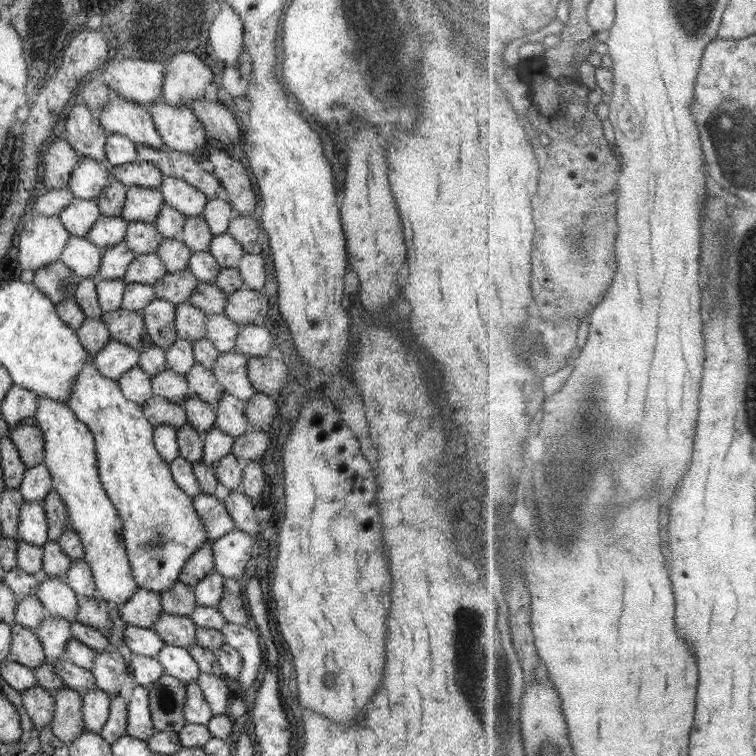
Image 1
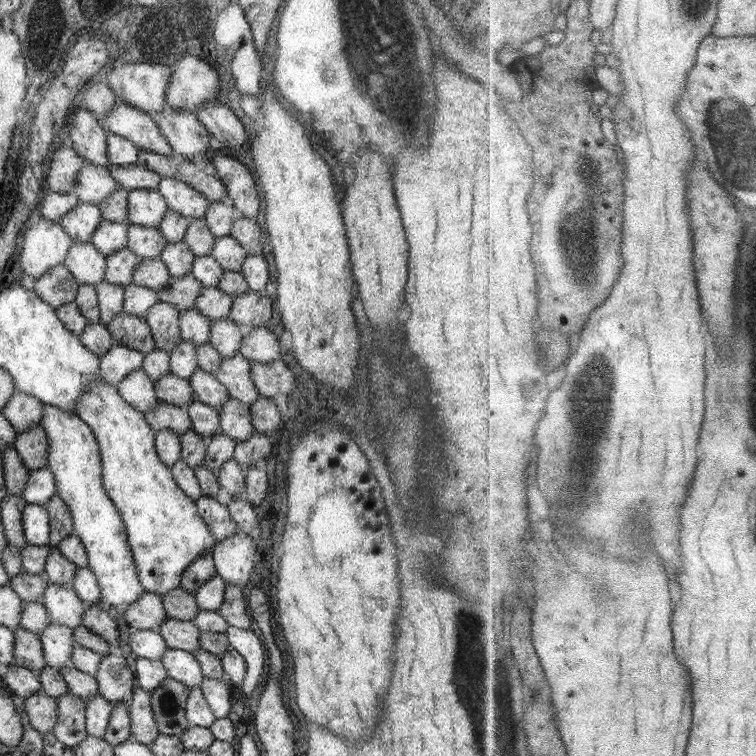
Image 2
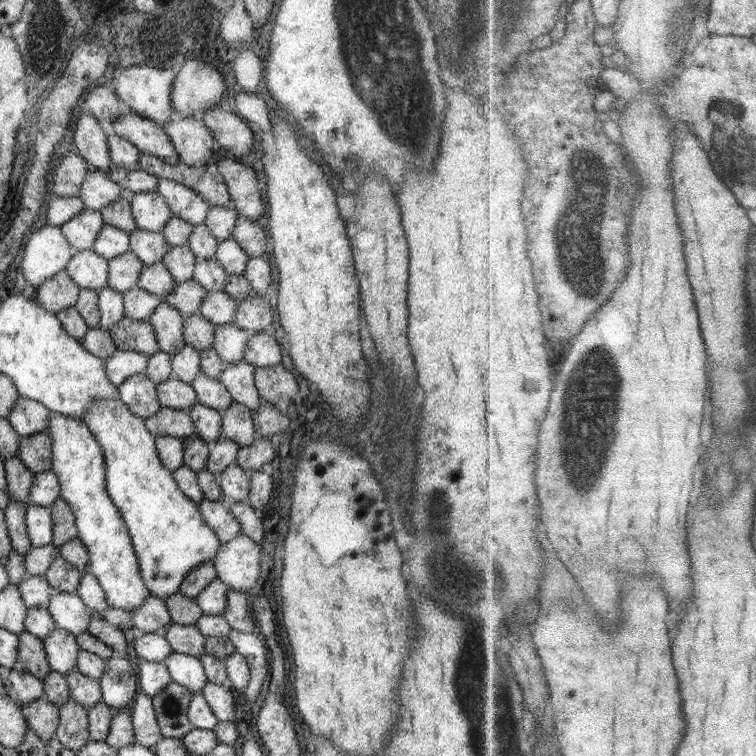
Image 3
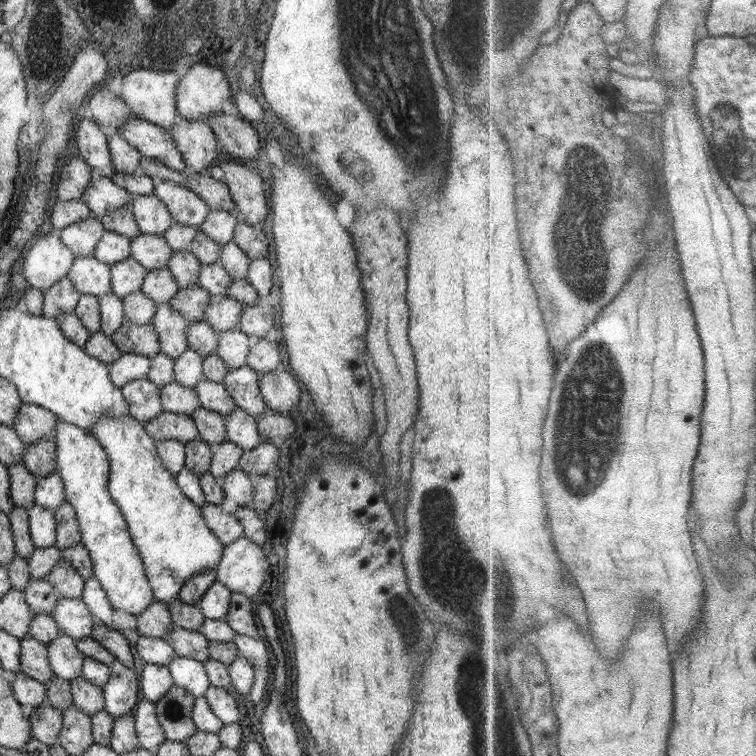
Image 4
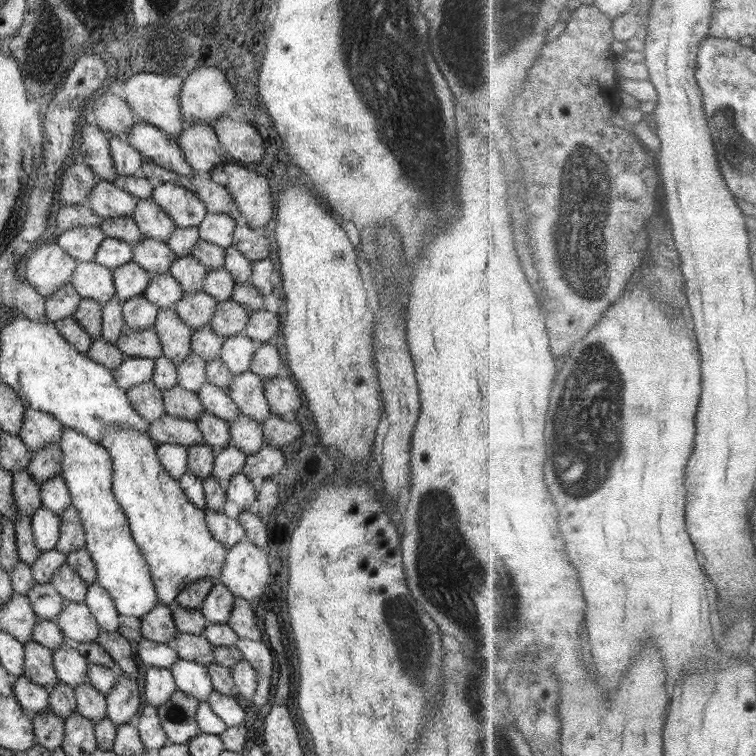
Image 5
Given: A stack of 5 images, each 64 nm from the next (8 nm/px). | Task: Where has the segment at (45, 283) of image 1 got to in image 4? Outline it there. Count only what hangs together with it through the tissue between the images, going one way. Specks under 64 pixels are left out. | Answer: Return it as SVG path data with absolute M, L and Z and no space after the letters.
M68 277L58 280L43 292L43 314L50 318L74 311L78 305L80 293Z

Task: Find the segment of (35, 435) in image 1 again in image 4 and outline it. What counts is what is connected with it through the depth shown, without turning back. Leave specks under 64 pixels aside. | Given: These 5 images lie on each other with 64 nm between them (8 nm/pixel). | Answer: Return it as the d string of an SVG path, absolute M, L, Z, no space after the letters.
M46 437L44 440L25 445L22 464L39 479L55 472L55 459L56 446L54 440Z

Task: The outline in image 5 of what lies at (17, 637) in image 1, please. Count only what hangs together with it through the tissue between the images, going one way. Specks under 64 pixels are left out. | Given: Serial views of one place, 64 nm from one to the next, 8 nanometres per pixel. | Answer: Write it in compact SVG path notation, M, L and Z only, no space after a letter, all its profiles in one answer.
M30 639L24 645L24 676L40 686L52 688L58 676L52 662L52 651Z

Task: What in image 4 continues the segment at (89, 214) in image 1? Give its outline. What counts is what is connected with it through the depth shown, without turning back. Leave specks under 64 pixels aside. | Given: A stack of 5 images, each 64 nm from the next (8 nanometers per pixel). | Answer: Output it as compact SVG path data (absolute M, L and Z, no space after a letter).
M93 216L82 221L66 225L60 230L62 242L75 257L90 257L94 255L94 249L104 233L104 225L100 218Z

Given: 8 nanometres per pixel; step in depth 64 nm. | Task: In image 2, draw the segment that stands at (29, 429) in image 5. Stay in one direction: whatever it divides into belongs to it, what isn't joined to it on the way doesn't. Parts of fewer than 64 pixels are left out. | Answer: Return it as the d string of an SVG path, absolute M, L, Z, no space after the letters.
M14 391L4 409L1 410L12 428L19 433L32 429L34 425L42 424L42 413L44 404L32 395L24 392Z

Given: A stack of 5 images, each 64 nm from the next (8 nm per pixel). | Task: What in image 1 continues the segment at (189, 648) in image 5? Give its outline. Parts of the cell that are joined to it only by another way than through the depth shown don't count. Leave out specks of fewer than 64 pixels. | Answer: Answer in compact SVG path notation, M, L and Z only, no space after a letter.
M162 611L153 628L166 645L188 648L196 642L197 626L189 616L168 614Z

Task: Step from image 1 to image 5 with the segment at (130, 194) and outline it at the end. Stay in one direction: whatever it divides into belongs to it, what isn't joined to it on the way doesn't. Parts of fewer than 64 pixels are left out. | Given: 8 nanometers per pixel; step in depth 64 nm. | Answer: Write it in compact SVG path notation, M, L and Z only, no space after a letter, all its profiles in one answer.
M152 197L138 199L138 205L131 216L136 221L142 237L166 242L176 229L174 221L154 203Z

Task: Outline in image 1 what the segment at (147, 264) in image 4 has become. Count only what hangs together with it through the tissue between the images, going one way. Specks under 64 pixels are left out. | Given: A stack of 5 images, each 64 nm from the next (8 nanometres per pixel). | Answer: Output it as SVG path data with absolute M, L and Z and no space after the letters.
M128 221L124 242L137 255L157 253L158 245L164 237L158 232L154 223Z

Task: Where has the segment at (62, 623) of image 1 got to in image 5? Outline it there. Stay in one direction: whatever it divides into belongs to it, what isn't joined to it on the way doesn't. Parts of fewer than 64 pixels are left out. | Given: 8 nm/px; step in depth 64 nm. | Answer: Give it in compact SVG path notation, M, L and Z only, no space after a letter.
M66 643L52 651L52 662L58 680L74 688L88 680L88 662L82 654Z

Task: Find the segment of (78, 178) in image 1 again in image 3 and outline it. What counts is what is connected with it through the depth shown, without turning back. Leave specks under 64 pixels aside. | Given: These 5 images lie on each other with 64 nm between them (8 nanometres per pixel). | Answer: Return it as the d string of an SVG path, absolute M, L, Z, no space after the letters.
M89 166L88 175L82 183L79 194L86 208L101 211L102 207L114 203L122 195L128 195L128 193L118 183L110 179L109 173Z

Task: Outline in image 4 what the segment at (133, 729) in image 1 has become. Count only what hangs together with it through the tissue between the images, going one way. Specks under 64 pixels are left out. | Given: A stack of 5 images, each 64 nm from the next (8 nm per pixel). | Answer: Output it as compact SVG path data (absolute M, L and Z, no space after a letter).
M140 698L140 702L136 705L136 712L132 715L138 736L138 746L156 754L160 744L167 739L158 722L155 704L146 698Z

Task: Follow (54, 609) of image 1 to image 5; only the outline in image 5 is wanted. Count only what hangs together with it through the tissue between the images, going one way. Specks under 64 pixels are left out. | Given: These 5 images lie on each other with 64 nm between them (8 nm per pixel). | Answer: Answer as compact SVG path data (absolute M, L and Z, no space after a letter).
M64 601L56 623L64 636L80 643L96 641L100 633L98 623L86 603Z

